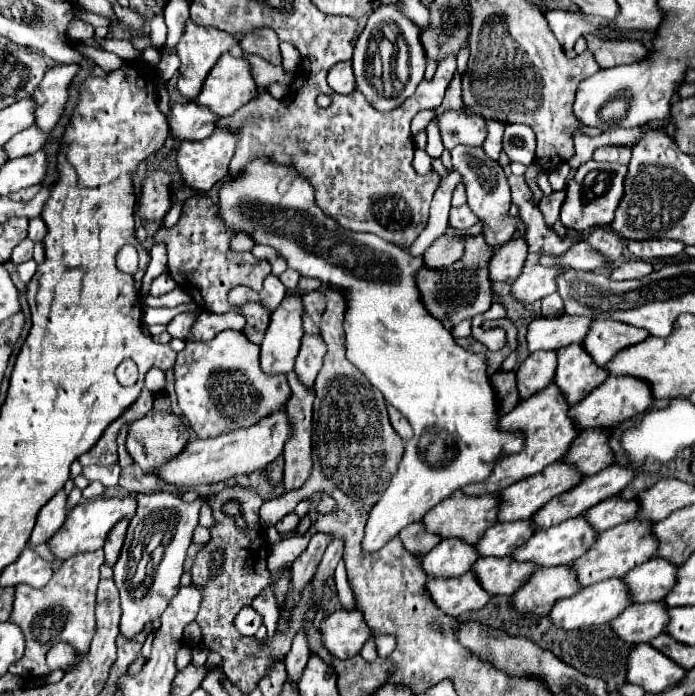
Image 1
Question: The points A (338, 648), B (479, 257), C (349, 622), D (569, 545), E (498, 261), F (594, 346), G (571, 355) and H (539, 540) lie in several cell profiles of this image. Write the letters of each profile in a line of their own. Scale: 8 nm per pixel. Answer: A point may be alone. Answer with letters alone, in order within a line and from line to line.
A C
B
D H
E
F
G

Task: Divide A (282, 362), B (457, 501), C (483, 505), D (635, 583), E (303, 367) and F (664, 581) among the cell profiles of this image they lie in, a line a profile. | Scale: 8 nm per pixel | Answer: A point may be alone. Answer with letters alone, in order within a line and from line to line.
A
B C
D F
E

